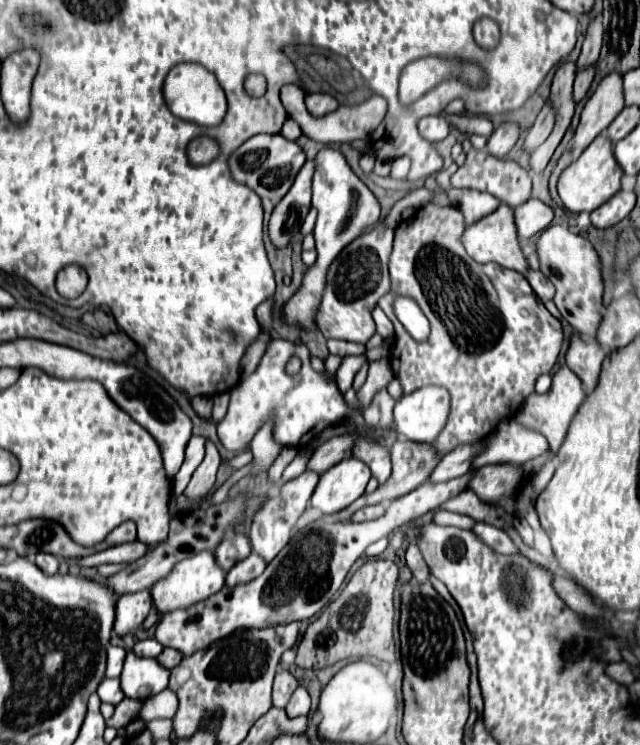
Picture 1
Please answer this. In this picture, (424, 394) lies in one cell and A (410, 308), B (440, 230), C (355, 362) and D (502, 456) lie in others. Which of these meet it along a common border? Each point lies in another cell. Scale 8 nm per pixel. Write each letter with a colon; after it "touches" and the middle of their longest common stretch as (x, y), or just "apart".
A: apart
B: touches (448, 409)
C: apart
D: apart

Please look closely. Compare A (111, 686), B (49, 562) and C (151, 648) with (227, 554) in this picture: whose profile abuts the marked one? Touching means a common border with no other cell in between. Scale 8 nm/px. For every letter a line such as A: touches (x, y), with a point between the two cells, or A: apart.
A: apart
B: apart
C: apart

